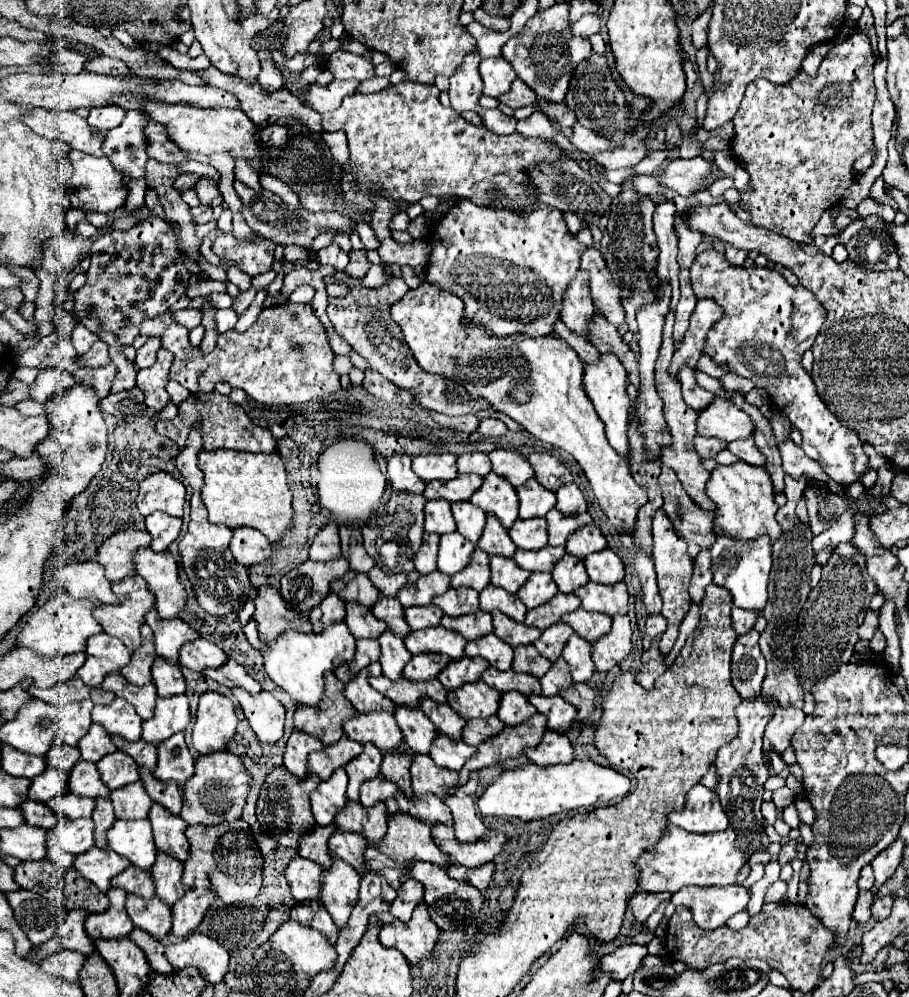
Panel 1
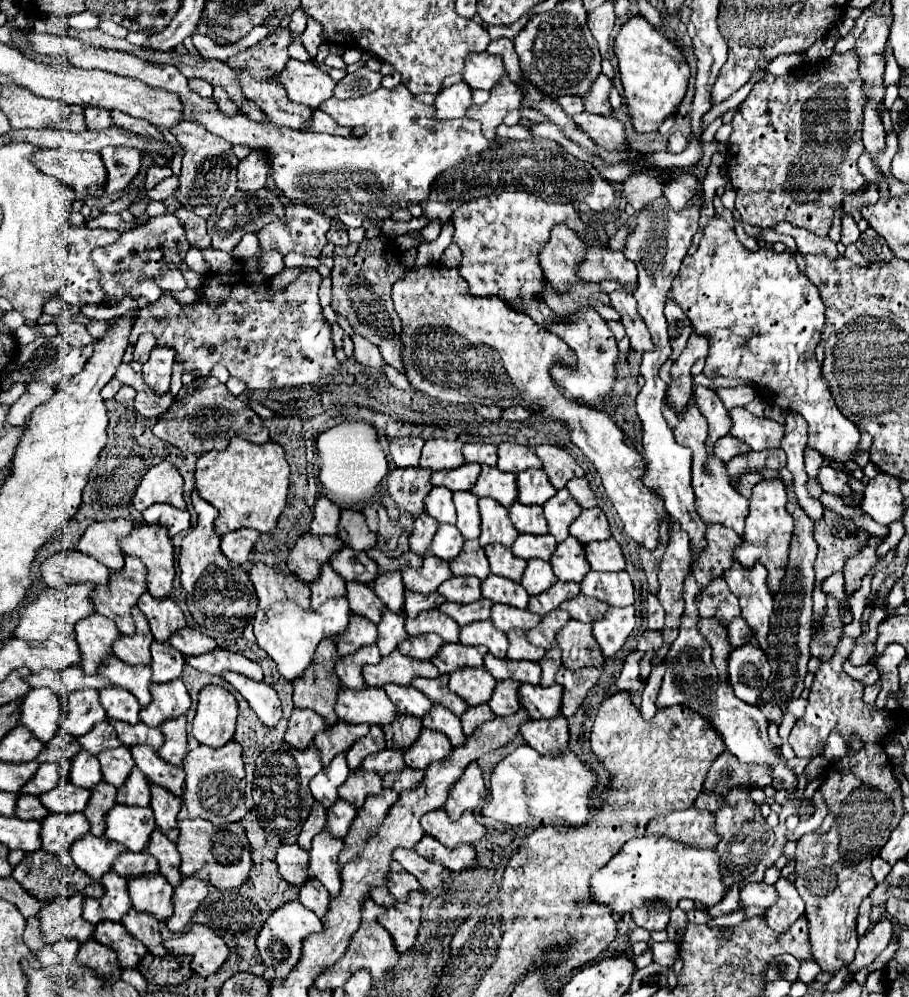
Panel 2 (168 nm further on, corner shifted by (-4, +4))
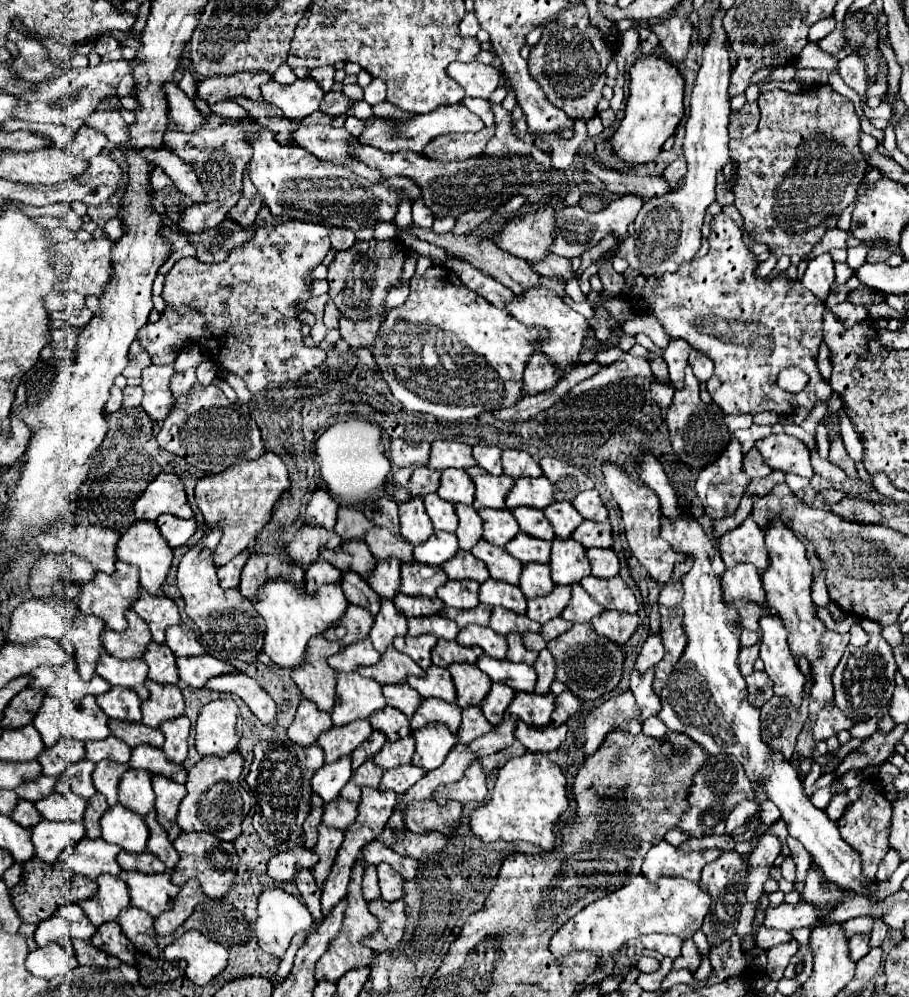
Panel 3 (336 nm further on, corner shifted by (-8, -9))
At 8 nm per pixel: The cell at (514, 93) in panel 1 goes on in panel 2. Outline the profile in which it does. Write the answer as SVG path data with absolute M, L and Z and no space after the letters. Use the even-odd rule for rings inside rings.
M507 76L491 90L491 98L483 104L477 106L473 104L467 110L467 118L479 120L483 126L483 134L485 138L493 140L495 138L495 128L503 122L503 118L511 112L517 110L521 106L521 88L517 84L513 84Z

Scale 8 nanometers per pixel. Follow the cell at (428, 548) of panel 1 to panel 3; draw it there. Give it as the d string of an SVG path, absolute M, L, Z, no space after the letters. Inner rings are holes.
M409 499L399 503L399 519L401 519L401 535L409 539L409 543L419 545L433 533L433 523L425 513L423 499Z

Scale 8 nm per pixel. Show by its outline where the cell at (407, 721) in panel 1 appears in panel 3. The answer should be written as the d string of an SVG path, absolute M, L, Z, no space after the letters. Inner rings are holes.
M407 683L385 685L383 695L385 695L385 701L387 701L389 707L399 709L407 717L411 717L415 713L415 709L419 707L419 703L421 703L421 697L417 695L417 691L413 691Z

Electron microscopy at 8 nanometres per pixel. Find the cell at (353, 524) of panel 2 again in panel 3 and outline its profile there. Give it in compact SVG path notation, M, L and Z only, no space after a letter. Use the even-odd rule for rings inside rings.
M339 507L335 531L341 537L345 537L345 539L363 537L371 527L373 527L373 523L363 515L363 511L353 509L353 507Z

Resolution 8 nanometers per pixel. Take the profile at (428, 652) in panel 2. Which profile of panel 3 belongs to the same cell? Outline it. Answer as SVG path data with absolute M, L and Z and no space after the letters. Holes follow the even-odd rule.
M403 635L401 639L393 639L395 649L409 655L421 669L427 669L431 665L431 649L435 647L435 643L437 643L435 635L419 635L419 637Z

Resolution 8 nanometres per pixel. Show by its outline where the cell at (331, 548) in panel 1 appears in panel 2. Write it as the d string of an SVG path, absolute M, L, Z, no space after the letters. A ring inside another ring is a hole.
M319 498L315 506L315 518L311 522L311 534L313 536L337 536L339 534L339 518L341 518L341 508L329 502L327 498Z

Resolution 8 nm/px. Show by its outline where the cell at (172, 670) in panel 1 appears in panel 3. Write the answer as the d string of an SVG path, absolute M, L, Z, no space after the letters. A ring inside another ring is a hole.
M149 643L149 649L143 653L143 661L149 667L149 679L157 683L177 683L175 655L165 643Z

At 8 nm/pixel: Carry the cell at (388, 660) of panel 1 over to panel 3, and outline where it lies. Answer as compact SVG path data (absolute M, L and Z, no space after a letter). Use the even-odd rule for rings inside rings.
M381 599L381 611L375 615L369 639L379 653L385 653L397 635L407 635L407 619L403 619L391 599Z

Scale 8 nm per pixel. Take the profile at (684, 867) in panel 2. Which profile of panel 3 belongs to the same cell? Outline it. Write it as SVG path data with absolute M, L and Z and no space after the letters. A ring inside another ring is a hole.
M631 875L629 883L621 889L607 893L603 899L587 905L569 923L565 923L551 939L549 949L559 959L563 951L589 951L599 957L599 965L611 961L611 957L625 947L631 939L647 933L673 933L683 941L691 939L701 927L707 915L711 897L701 891L697 883L683 877L661 877L657 883L649 883L643 875Z

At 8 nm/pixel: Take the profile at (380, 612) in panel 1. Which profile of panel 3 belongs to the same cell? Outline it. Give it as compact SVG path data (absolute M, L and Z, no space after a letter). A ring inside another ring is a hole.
M381 559L381 563L377 563L369 575L365 575L365 581L381 597L393 599L399 589L399 565L401 563L397 563L397 559Z

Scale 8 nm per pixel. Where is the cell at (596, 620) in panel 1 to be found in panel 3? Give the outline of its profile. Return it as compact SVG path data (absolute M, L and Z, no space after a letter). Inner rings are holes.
M573 583L571 601L561 613L561 617L571 623L587 623L599 613L603 613L603 607L593 597L589 597L589 593L579 583Z

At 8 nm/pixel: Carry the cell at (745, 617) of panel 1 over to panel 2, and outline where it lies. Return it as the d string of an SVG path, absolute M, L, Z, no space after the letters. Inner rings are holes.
M737 616L735 622L729 624L729 642L731 642L731 646L735 646L735 648L743 646L749 640L749 636L751 636L749 624L745 622L745 618Z

